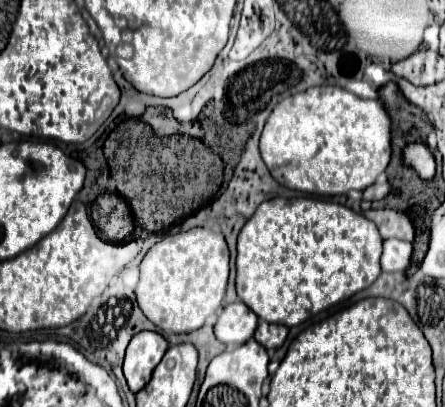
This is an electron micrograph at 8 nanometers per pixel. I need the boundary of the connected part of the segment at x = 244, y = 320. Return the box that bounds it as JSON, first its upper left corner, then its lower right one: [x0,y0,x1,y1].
[214,301,258,347]

